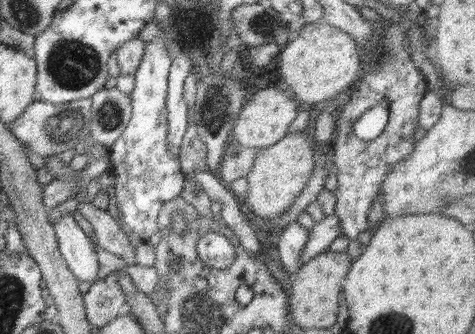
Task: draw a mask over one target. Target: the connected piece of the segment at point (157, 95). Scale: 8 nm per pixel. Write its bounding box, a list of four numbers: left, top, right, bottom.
[109,31,185,241]

